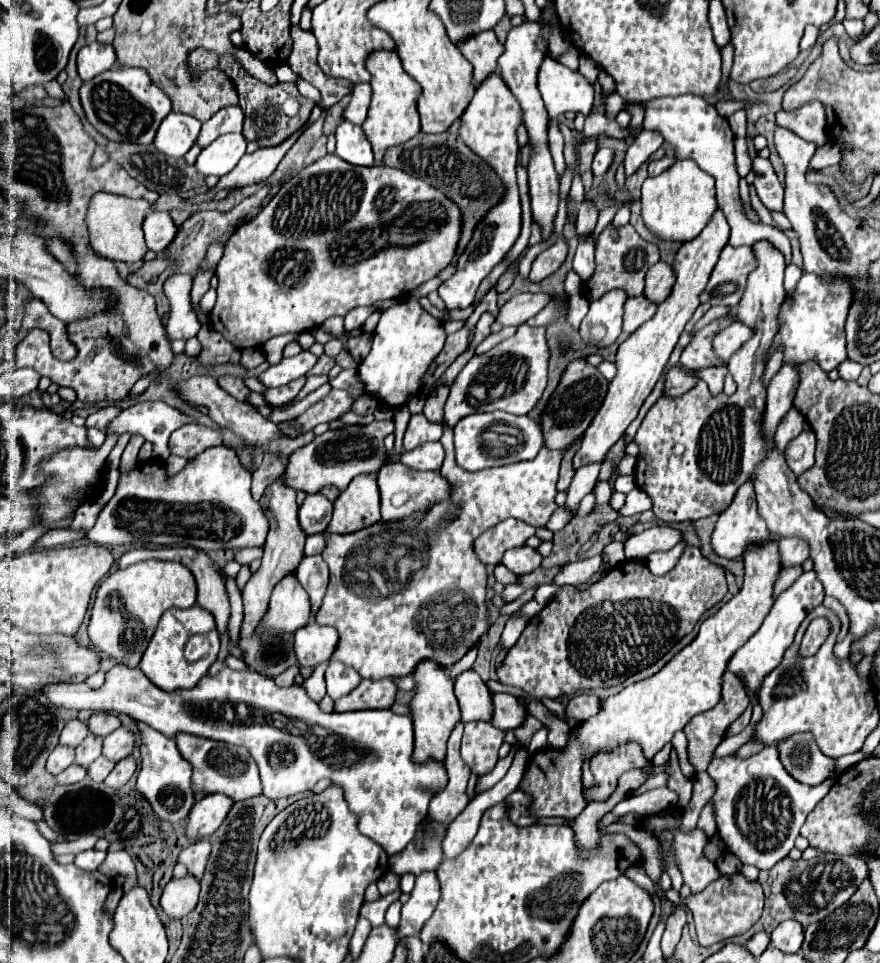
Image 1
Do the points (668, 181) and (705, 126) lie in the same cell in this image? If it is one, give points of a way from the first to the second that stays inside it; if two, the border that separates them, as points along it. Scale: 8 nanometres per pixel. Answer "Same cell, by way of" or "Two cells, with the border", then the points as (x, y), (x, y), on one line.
Two cells, with the border (677, 159), (691, 159), (698, 164), (700, 169), (714, 177), (718, 208)

